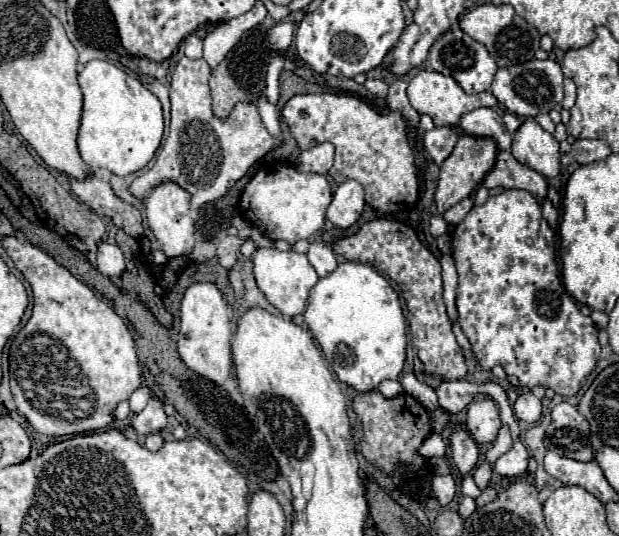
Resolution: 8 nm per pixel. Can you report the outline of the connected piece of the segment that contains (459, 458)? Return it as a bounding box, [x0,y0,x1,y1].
[450,430,478,474]

